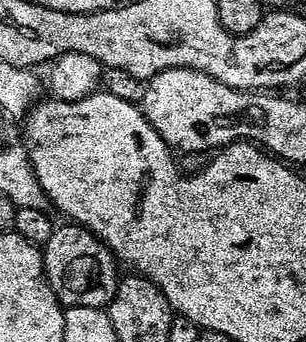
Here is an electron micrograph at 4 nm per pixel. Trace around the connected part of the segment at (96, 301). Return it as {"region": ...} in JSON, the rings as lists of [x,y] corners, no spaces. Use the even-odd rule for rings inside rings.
{"region":[[[71,222],[53,227],[50,238],[42,245],[42,255],[44,276],[61,305],[107,309],[116,293],[118,261],[90,229]]]}

